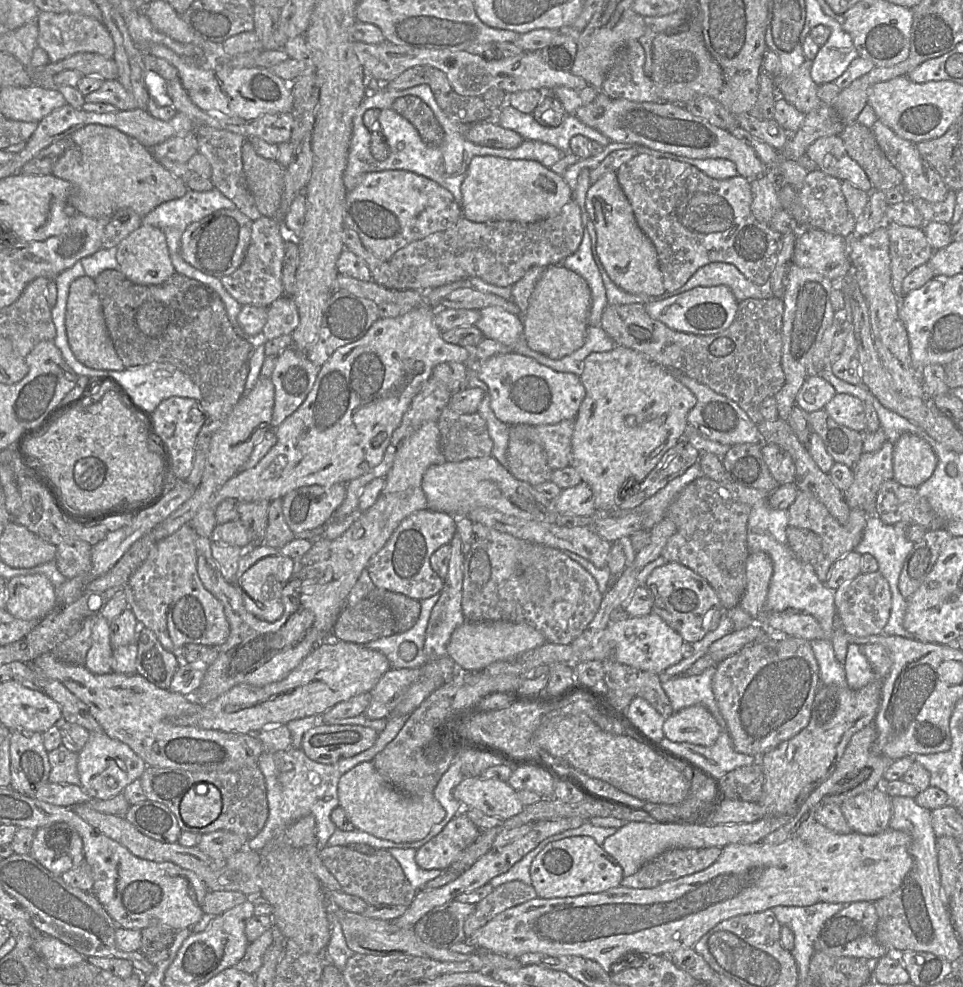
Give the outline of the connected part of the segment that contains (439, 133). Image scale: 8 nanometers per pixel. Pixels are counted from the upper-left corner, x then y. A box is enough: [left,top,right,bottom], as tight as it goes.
[393,96,444,147]

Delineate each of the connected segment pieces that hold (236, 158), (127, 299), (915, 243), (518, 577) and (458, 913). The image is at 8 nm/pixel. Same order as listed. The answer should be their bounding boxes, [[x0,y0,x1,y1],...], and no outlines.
[[195,126,262,221],[94,269,253,401],[888,223,934,298],[461,523,603,645],[414,899,476,949]]

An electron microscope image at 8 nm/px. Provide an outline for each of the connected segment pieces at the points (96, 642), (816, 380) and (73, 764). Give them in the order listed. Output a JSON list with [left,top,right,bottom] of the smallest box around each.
[[85,614,112,675],[796,375,836,413],[48,744,80,786]]

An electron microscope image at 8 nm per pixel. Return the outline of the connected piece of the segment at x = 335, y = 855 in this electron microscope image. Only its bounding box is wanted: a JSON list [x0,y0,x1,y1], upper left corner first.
[319,846,417,907]

